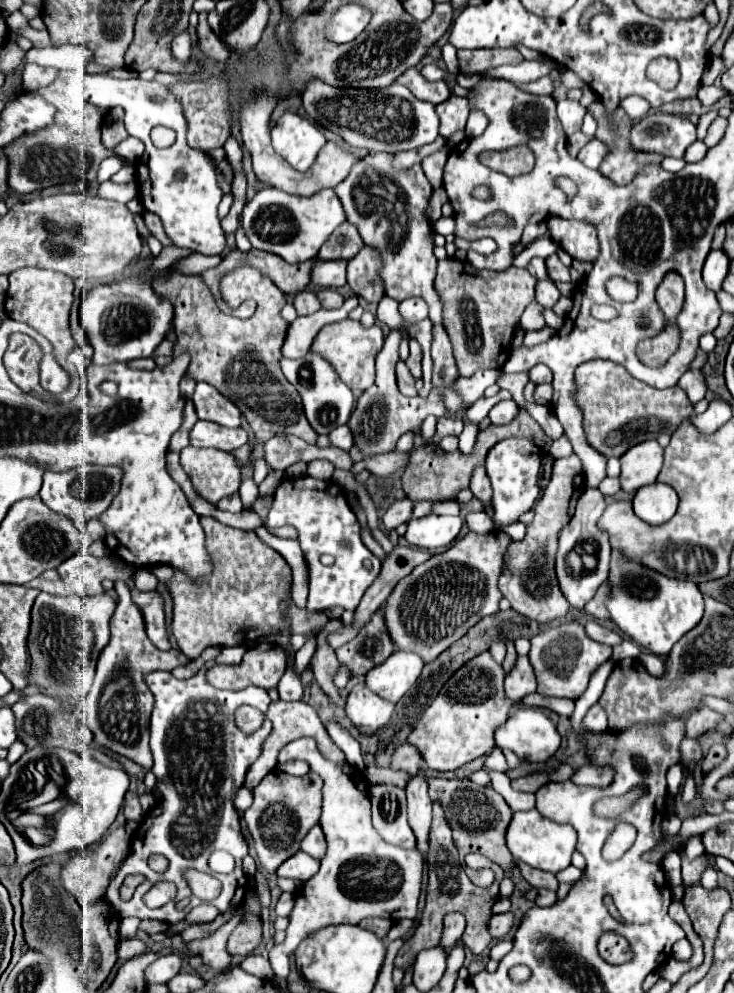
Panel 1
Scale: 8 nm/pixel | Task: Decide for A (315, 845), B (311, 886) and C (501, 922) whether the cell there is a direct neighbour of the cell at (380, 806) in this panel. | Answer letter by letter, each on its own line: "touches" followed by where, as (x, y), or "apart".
A: apart
B: touches (379, 833)
C: apart

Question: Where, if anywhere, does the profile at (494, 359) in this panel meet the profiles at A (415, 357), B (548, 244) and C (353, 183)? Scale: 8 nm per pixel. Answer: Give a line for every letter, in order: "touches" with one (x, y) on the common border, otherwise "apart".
A: apart
B: touches (519, 266)
C: touches (438, 293)

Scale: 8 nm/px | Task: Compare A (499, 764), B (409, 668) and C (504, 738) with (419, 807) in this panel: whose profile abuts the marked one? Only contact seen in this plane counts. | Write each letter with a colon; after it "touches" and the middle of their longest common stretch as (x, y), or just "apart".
A: apart
B: apart
C: apart

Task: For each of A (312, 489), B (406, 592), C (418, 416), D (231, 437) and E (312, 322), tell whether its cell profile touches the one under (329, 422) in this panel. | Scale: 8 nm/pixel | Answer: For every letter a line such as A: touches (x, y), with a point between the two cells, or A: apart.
A: apart
B: apart
C: touches (352, 410)
D: apart
E: touches (301, 357)

